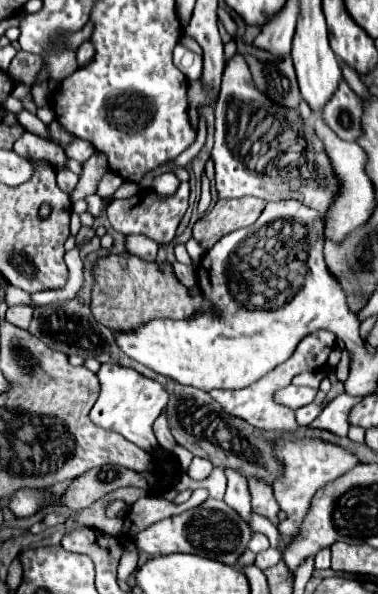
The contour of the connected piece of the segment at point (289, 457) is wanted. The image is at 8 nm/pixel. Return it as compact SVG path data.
M301 440L301 442L277 442L275 444L275 456L279 460L283 460L285 472L281 476L281 480L277 480L275 484L275 500L281 506L281 510L287 512L287 520L281 522L279 532L283 536L281 540L281 550L287 548L287 544L291 542L291 538L299 532L301 520L305 518L307 510L309 510L309 502L313 498L313 492L317 492L323 484L333 482L337 476L341 476L343 472L347 472L349 468L353 468L355 464L359 464L359 460L351 454L347 454L343 448L321 442L321 440Z

